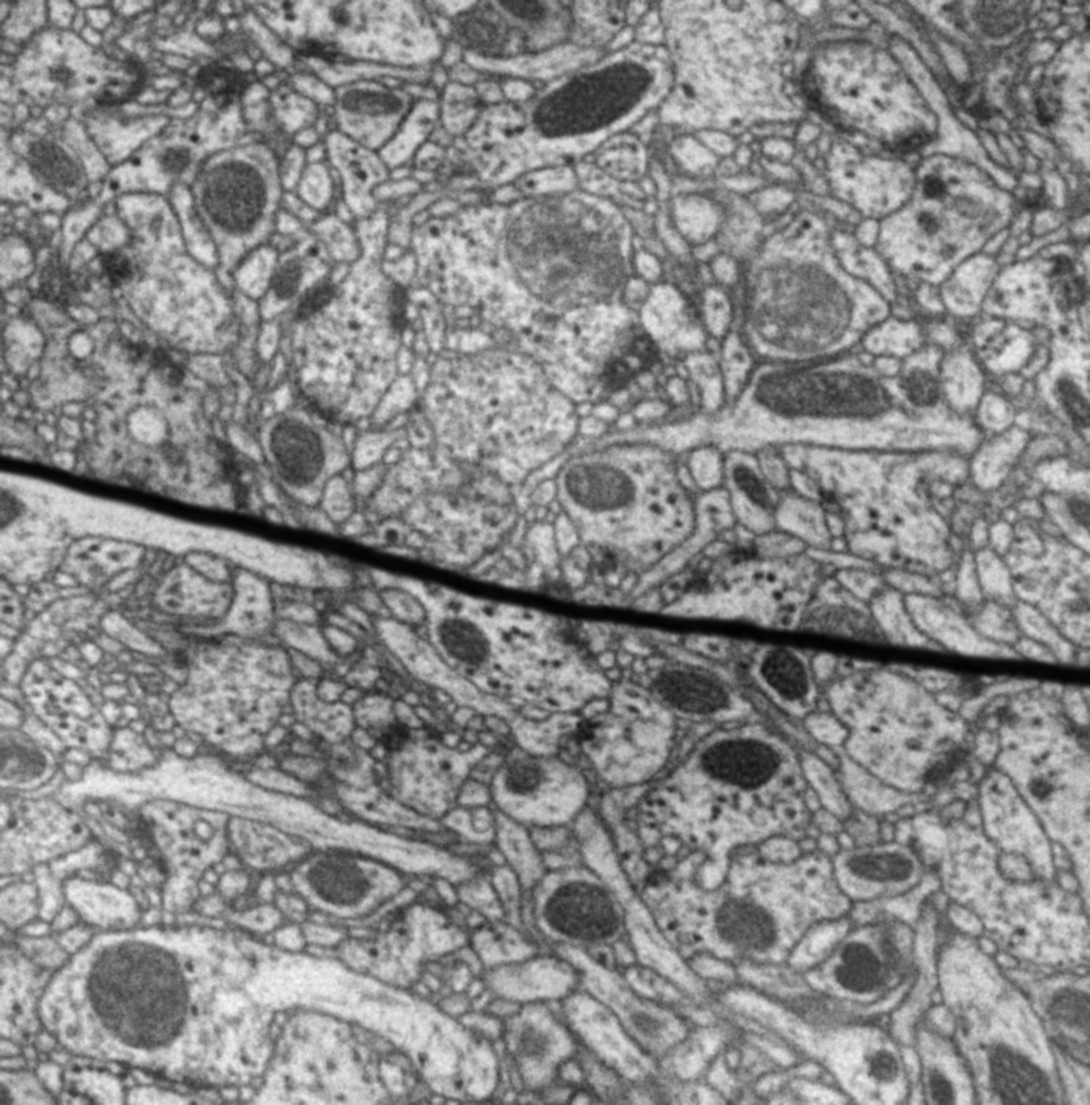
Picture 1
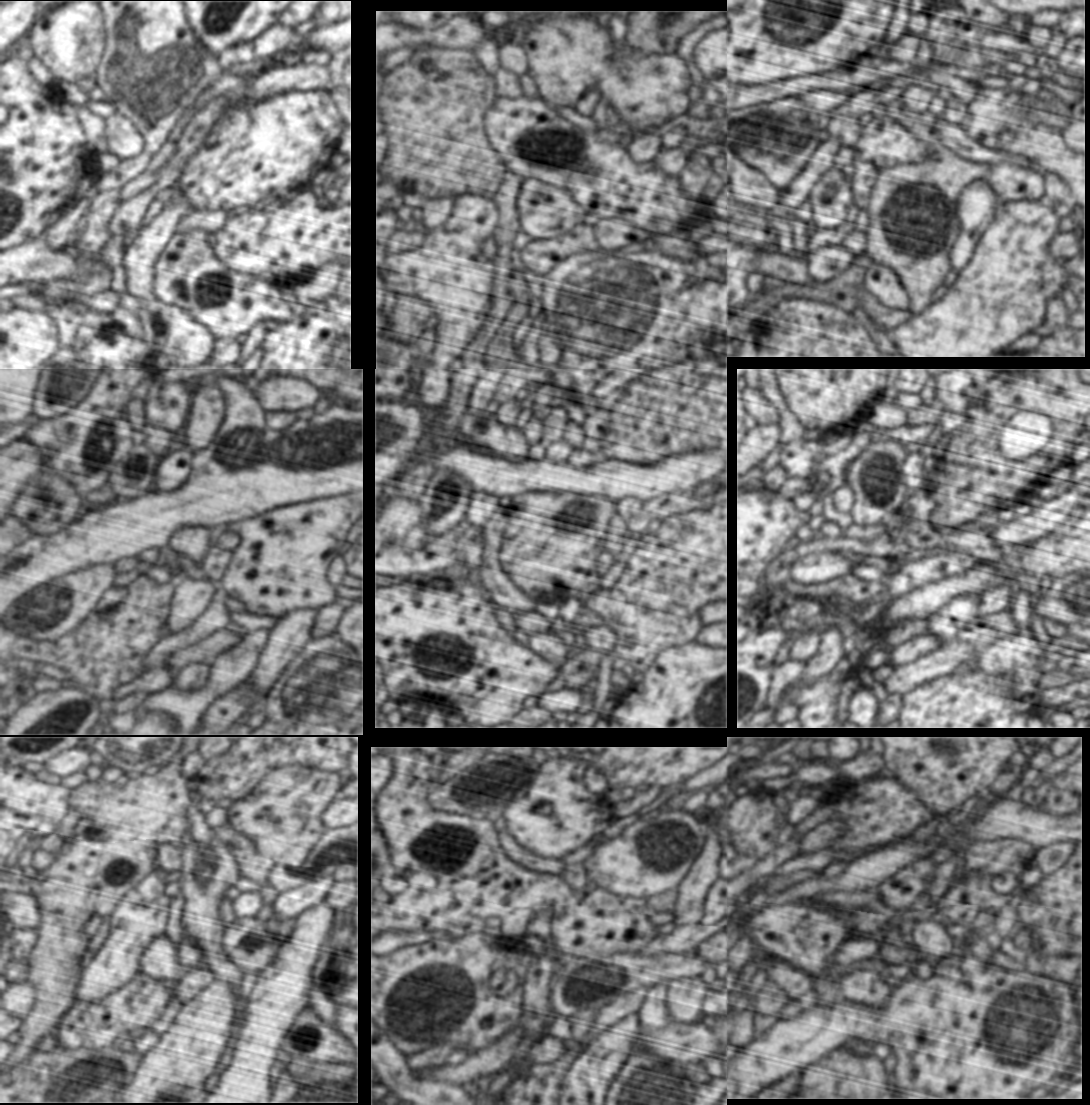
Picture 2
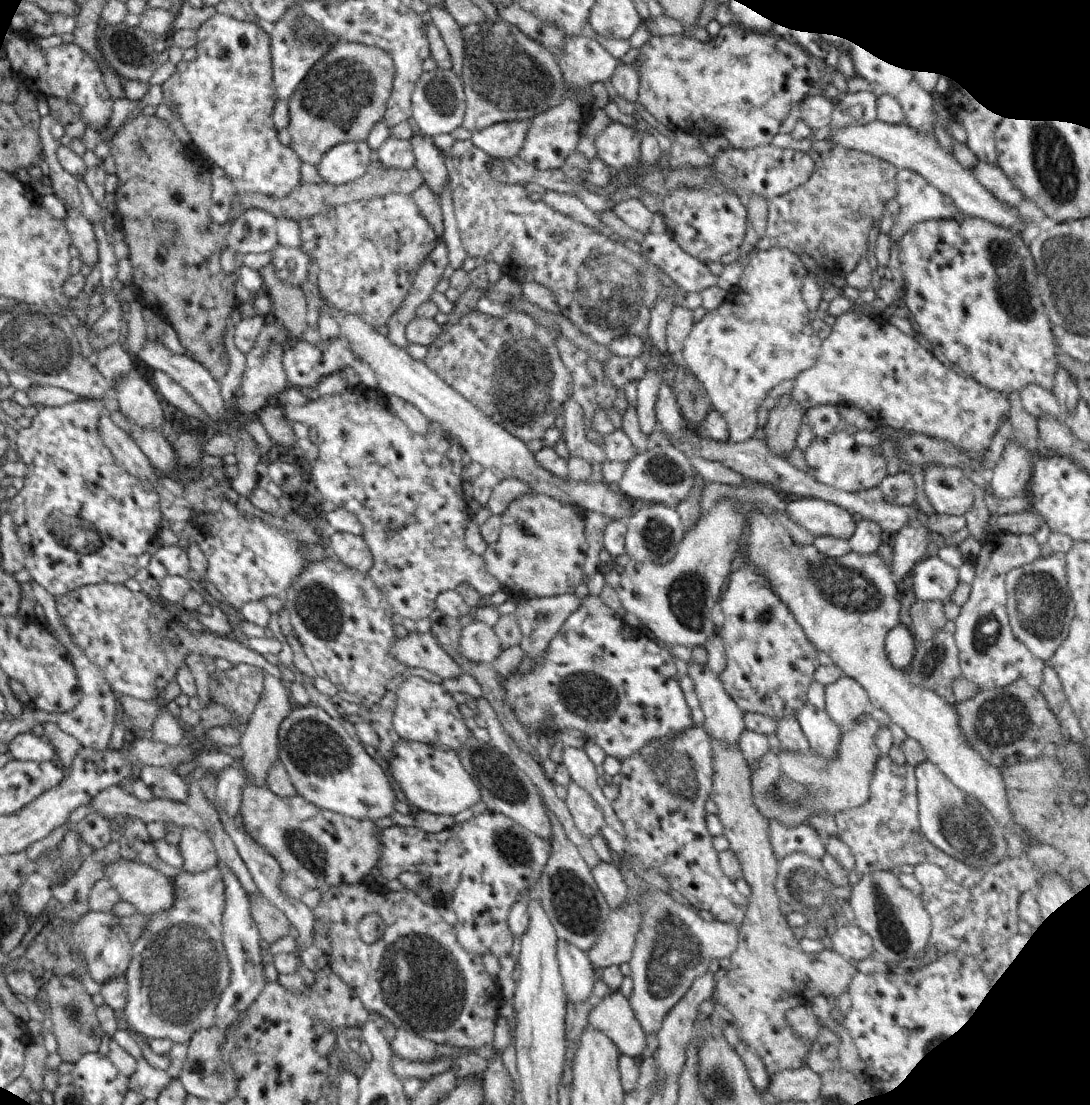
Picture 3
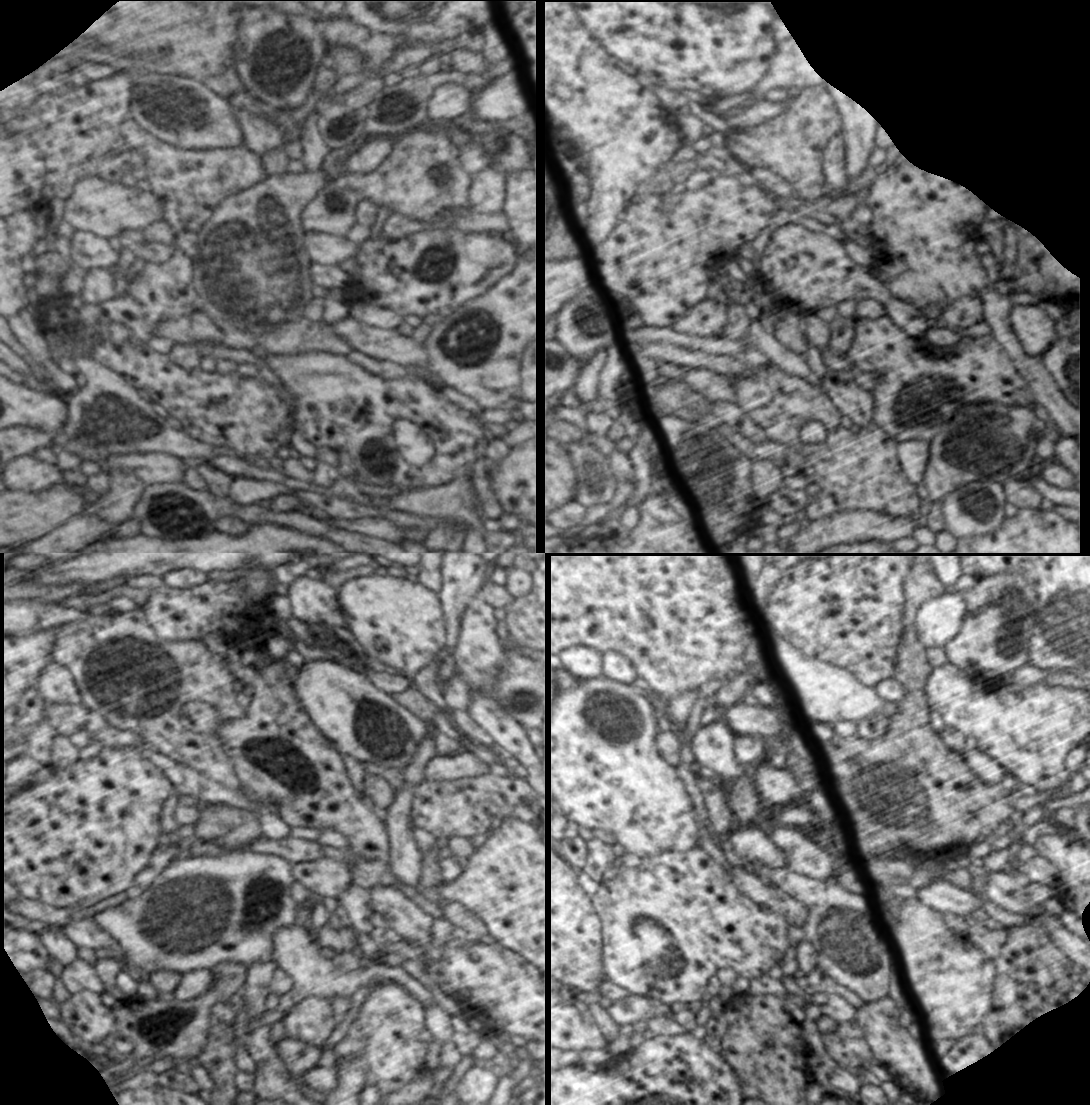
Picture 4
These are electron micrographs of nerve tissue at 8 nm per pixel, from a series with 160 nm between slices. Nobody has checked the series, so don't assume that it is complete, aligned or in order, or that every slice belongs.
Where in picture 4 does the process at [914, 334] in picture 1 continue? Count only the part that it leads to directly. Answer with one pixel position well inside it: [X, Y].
[524, 207]

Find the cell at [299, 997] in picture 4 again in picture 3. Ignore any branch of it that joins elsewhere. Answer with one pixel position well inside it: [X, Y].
[144, 888]

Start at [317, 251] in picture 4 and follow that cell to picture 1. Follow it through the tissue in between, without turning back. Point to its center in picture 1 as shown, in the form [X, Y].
[995, 577]

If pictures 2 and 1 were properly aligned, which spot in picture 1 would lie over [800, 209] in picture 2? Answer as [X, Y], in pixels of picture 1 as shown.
[346, 184]

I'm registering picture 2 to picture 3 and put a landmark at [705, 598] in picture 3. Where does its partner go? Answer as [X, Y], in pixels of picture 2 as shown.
[385, 517]

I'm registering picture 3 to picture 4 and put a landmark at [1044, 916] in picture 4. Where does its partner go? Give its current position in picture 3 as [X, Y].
[25, 111]

